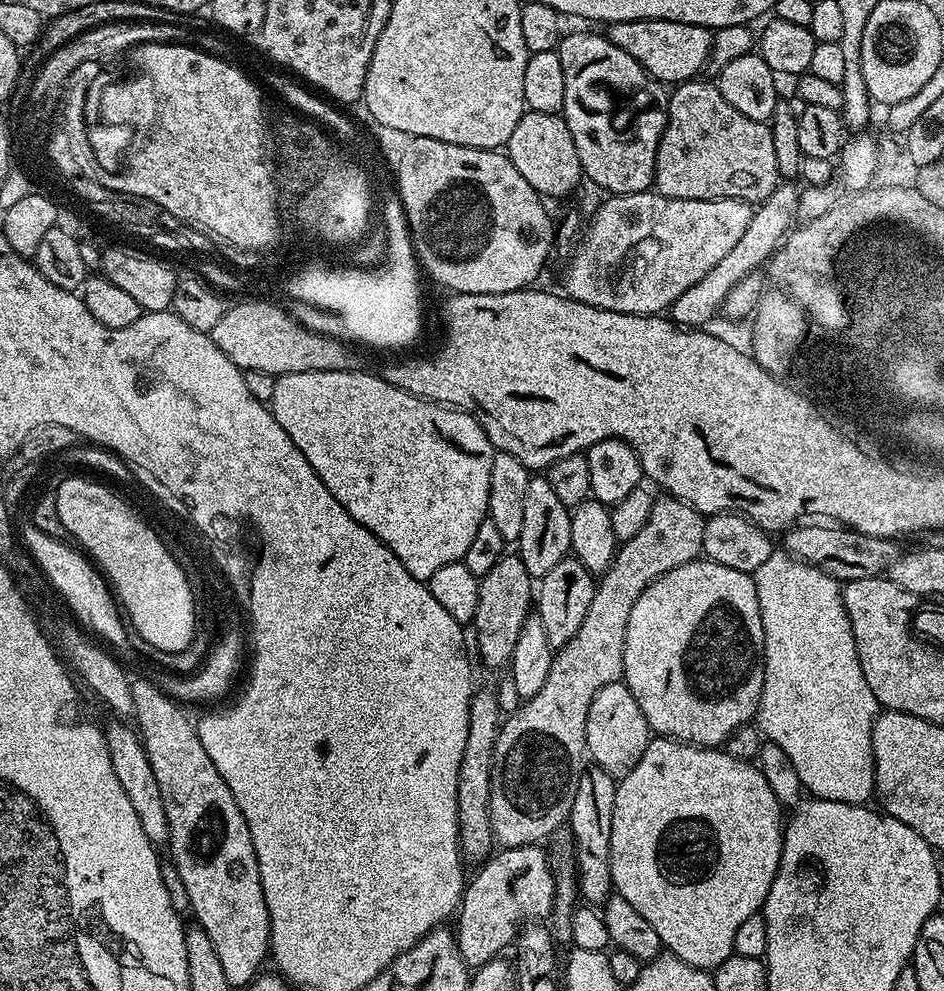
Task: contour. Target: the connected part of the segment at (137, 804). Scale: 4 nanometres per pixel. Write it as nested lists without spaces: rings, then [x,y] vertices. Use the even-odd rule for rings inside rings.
[[[120,718],[113,721],[109,728],[103,729],[103,734],[110,754],[110,766],[114,766],[114,774],[118,778],[118,786],[122,786],[126,798],[130,798],[130,806],[134,806],[134,814],[138,814],[138,822],[142,822],[146,838],[150,838],[154,846],[167,845],[170,838],[170,822],[166,822],[166,806],[162,802],[162,790],[158,787],[158,778],[154,778],[154,766],[150,766],[144,741],[140,739],[137,729],[131,723]]]

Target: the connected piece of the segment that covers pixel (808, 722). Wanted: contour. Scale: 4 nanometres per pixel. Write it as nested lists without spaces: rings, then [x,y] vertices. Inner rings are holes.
[[[784,550],[773,551],[772,556],[758,566],[754,579],[764,631],[764,685],[754,723],[767,743],[782,746],[801,785],[807,791],[809,788],[813,797],[867,805],[876,791],[871,730],[878,705],[858,662],[841,581]]]

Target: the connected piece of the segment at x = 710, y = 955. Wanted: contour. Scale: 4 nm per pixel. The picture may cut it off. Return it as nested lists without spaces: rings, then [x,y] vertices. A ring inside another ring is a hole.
[[[656,736],[649,739],[642,758],[638,758],[638,766],[634,766],[634,770],[630,770],[625,776],[619,777],[614,794],[614,818],[610,822],[610,866],[613,889],[619,896],[626,898],[626,902],[630,902],[630,906],[634,906],[634,910],[638,910],[638,914],[642,914],[642,918],[646,918],[646,922],[654,926],[654,930],[658,930],[661,945],[671,955],[690,966],[714,970],[722,962],[726,962],[728,956],[733,955],[734,934],[738,934],[738,926],[742,926],[746,918],[757,915],[763,909],[766,894],[770,894],[770,886],[780,865],[783,845],[782,806],[774,790],[770,790],[770,782],[766,782],[766,778],[755,763],[731,756],[727,750],[699,748],[697,744],[684,744],[681,740]]]

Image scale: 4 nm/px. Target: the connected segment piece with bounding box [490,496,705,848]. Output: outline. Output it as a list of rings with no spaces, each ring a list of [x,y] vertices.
[[[662,496],[662,499],[655,499],[646,526],[642,526],[634,537],[621,543],[611,566],[601,575],[590,602],[590,610],[586,610],[586,618],[582,618],[582,626],[578,626],[578,634],[574,634],[572,641],[553,655],[550,674],[546,674],[542,690],[538,690],[538,694],[532,699],[523,701],[519,705],[521,708],[509,720],[507,717],[501,723],[490,782],[490,822],[497,845],[506,848],[539,845],[544,842],[540,840],[546,839],[551,832],[558,831],[560,824],[562,828],[567,821],[574,794],[578,794],[580,776],[586,767],[586,718],[590,714],[590,702],[594,702],[594,694],[598,694],[602,686],[617,683],[624,674],[624,647],[630,610],[634,610],[634,602],[642,598],[642,590],[646,590],[650,582],[701,557],[704,534],[703,513],[675,497]]]

